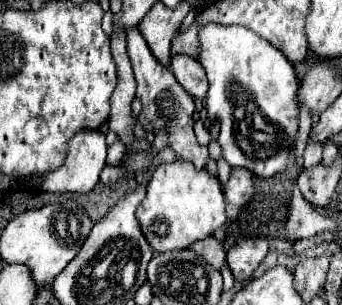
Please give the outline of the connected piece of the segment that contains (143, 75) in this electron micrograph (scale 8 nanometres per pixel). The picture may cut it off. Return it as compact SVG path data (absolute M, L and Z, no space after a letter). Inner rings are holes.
M133 29L127 35L127 51L129 51L133 73L135 73L135 79L137 79L137 97L143 103L143 109L139 113L139 123L141 125L149 123L153 127L153 131L167 131L169 147L175 151L175 155L179 159L191 161L197 169L205 169L205 165L209 161L209 151L207 151L207 147L199 145L195 135L193 135L193 123L195 123L195 117L193 117L195 101L193 101L193 97L177 83L175 75L167 67L163 67L155 61L155 57L149 51L143 35L137 29Z

